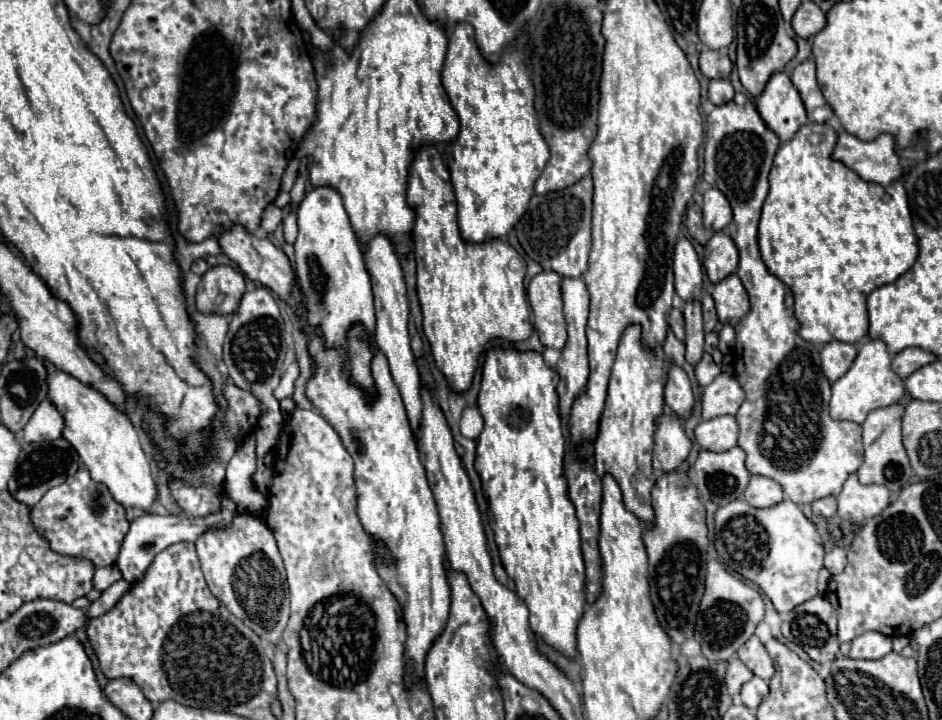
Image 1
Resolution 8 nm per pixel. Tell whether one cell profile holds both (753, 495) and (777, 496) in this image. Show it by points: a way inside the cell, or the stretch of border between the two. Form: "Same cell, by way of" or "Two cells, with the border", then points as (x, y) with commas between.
Same cell, by way of (764, 492)

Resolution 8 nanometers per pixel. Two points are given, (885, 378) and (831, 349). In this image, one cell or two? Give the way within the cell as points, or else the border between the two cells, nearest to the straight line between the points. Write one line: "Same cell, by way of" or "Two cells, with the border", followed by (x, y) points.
Two cells, with the border (831, 383), (836, 382), (851, 368), (857, 357), (859, 346)

